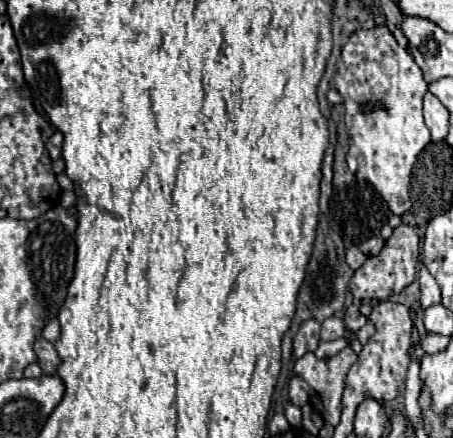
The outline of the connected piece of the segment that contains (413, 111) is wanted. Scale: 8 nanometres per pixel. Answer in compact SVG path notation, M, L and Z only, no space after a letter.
M374 26L372 30L352 32L342 48L334 80L346 106L344 122L350 136L346 160L350 172L368 180L394 214L408 212L412 206L410 172L418 154L430 142L430 130L422 116L422 96L428 90L422 70L408 50L398 46L386 26Z

